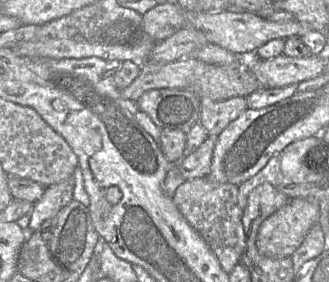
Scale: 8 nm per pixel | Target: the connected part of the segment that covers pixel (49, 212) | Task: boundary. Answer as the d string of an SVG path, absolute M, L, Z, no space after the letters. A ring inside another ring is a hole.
M72 177L45 188L41 199L31 209L29 233L36 231L46 220L52 218L73 199L74 180Z

